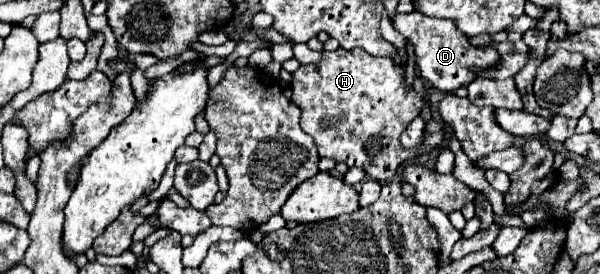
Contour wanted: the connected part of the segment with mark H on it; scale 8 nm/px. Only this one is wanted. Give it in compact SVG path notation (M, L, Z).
M360 47L322 51L318 65L300 65L292 73L290 89L292 101L302 109L300 127L314 139L320 157L358 167L380 183L390 181L400 165L414 159L416 153L428 153L442 145L444 133L438 121L426 125L426 137L418 149L404 149L400 145L400 133L420 115L428 97L420 97L414 89L406 87L400 63L390 57L374 57Z

